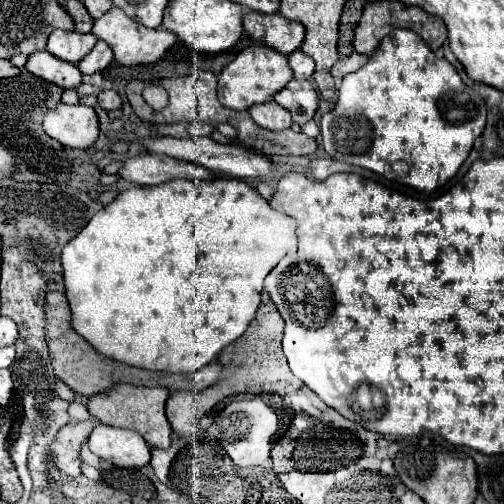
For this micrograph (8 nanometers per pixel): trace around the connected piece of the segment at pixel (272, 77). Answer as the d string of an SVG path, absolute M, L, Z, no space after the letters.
M254 44L242 50L218 76L218 100L224 108L230 110L248 110L252 104L268 102L274 94L292 80L292 70L286 56L264 46Z

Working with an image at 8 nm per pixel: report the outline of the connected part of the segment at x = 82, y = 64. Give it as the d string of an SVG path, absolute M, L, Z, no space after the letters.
M98 40L92 52L78 62L78 68L82 74L94 74L98 70L104 70L112 60L114 60L112 48L108 48L108 44L104 44L102 40Z

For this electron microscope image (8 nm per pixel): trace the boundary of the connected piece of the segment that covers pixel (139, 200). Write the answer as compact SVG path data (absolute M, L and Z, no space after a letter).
M188 178L170 180L170 184L160 186L134 186L118 194L118 198L96 212L92 220L82 228L78 236L74 236L62 250L62 266L64 266L64 286L66 298L72 310L72 328L88 340L100 354L146 370L160 372L196 372L210 364L216 354L238 340L248 324L252 322L258 304L260 292L264 288L264 278L268 272L280 262L288 250L296 248L296 222L290 216L284 216L268 206L268 202L246 182L236 178L216 178L212 182L194 182Z

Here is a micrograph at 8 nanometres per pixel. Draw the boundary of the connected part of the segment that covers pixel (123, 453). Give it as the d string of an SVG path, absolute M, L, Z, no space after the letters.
M98 424L88 438L88 446L98 458L118 468L142 468L150 462L150 448L136 430Z

